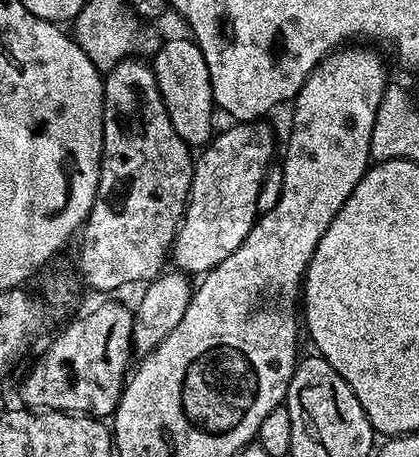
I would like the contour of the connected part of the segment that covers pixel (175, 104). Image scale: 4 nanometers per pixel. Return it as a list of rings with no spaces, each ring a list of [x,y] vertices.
[[[184,37],[169,38],[162,46],[160,43],[152,55],[151,65],[157,77],[159,92],[163,96],[163,104],[167,108],[167,116],[171,116],[171,124],[175,124],[175,132],[179,132],[181,139],[190,148],[201,148],[215,134],[215,129],[213,130],[213,114],[215,115],[213,89],[203,52],[192,37]]]

